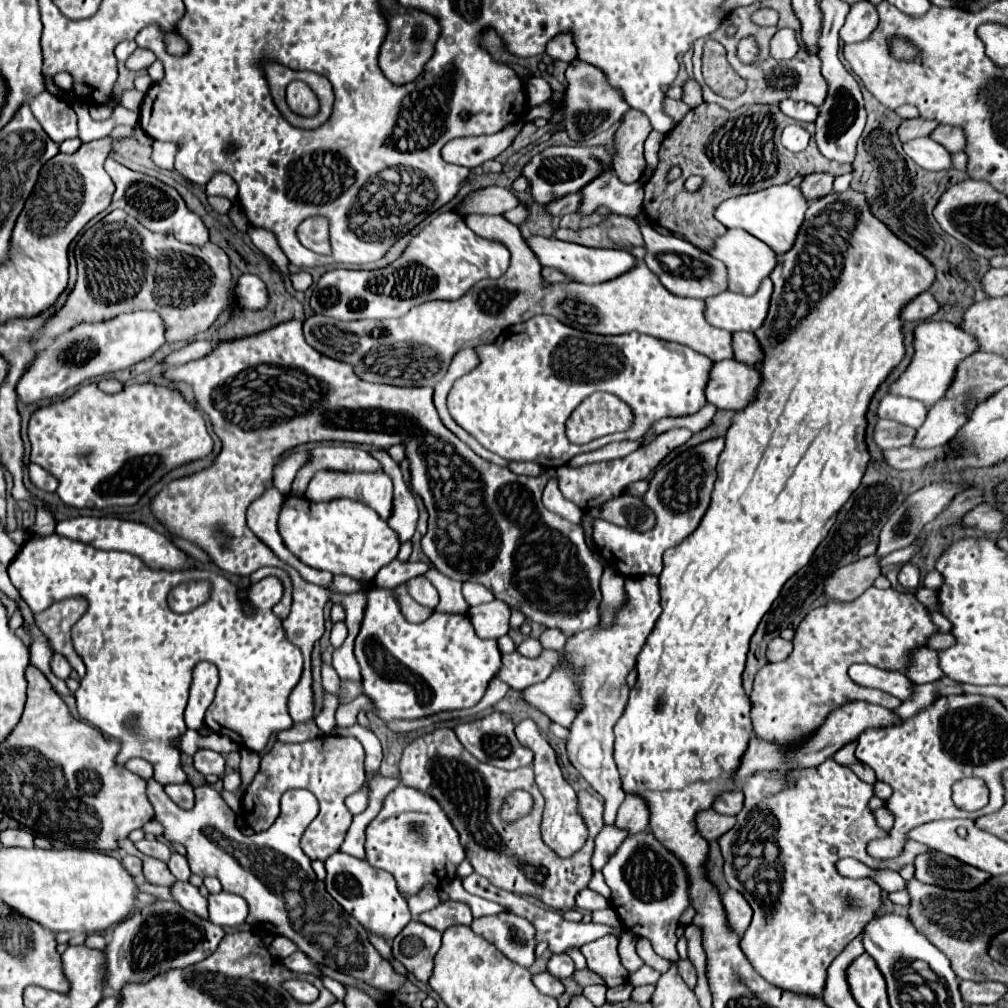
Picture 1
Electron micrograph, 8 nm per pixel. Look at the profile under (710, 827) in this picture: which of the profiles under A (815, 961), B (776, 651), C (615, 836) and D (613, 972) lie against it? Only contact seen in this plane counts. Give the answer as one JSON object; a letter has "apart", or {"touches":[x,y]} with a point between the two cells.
{"A":{"touches":[728,829]},"B":"apart","C":"apart","D":"apart"}

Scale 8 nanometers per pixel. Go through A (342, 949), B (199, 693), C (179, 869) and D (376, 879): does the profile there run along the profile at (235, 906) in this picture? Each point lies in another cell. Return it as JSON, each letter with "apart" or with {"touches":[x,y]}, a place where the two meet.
{"A":{"touches":[241,897]},"B":"apart","C":"apart","D":"apart"}

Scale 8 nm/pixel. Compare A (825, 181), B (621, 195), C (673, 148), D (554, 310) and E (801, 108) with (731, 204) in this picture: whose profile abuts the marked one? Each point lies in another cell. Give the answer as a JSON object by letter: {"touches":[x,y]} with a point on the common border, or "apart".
{"A":{"touches":[803,195]},"B":"apart","C":{"touches":[740,195]},"D":"apart","E":"apart"}

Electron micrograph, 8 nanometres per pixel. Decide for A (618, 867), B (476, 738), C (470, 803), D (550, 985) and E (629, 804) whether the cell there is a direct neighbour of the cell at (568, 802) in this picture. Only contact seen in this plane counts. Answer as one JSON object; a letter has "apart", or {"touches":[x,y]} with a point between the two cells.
{"A":"apart","B":{"touches":[524,745]},"C":{"touches":[542,817]},"D":"apart","E":"apart"}

